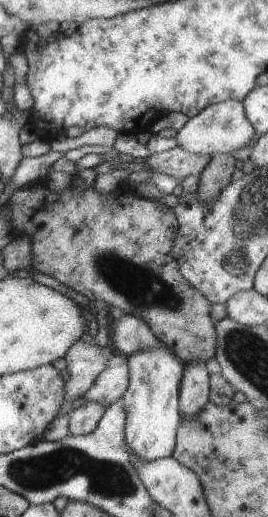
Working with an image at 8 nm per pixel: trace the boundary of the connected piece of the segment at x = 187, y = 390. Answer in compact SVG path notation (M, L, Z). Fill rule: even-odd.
M194 358L194 362L186 363L179 392L181 418L198 418L198 410L202 410L209 402L209 388L210 375L206 368L206 360Z

